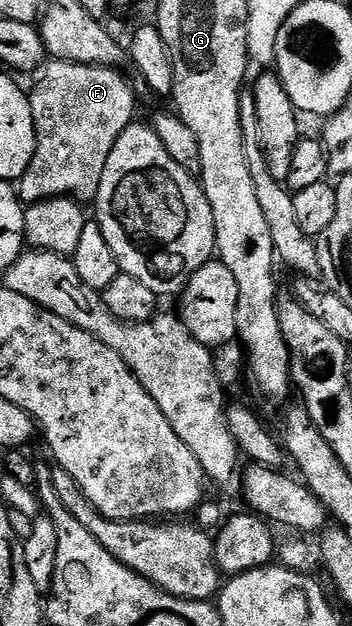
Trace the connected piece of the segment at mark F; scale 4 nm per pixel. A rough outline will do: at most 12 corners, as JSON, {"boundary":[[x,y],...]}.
{"boundary":[[46,63],[24,203],[99,194],[137,95],[113,66]]}

